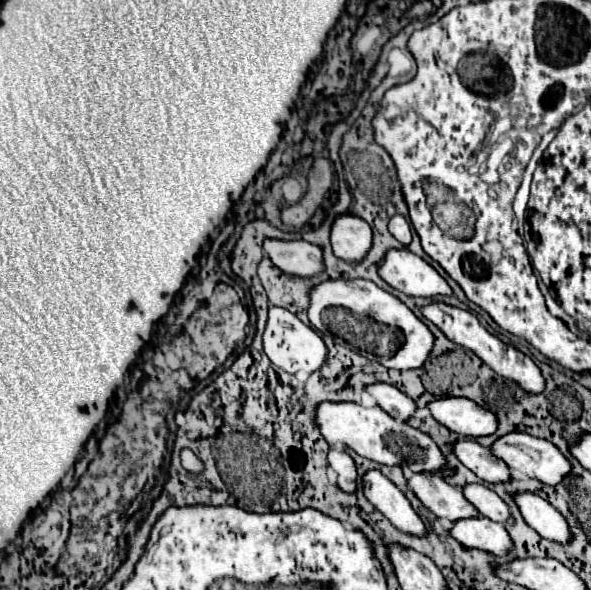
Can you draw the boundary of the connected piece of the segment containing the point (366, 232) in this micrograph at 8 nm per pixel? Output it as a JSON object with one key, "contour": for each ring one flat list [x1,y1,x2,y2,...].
{"contour":[[342,215,334,221,332,249,336,257,350,263,360,263,368,255,370,247,372,247,372,229,364,219]]}

